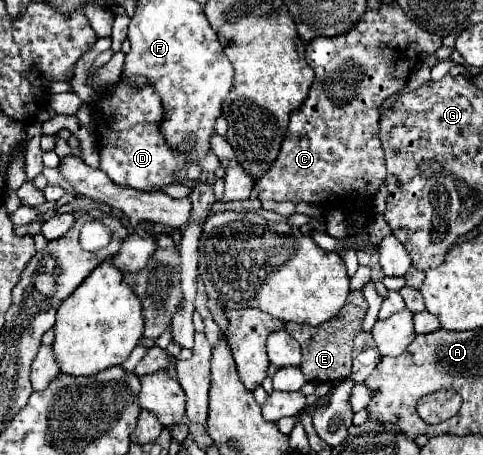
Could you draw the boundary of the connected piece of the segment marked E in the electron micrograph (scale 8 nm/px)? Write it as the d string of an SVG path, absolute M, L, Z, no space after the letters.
M355 290L347 298L341 312L335 316L335 320L323 322L319 326L295 324L295 322L285 324L285 330L301 344L301 352L303 352L301 370L307 382L315 382L315 384L333 382L337 378L347 378L351 374L351 348L355 336L361 332L361 322L365 318L365 312L367 312L367 302L361 290Z

